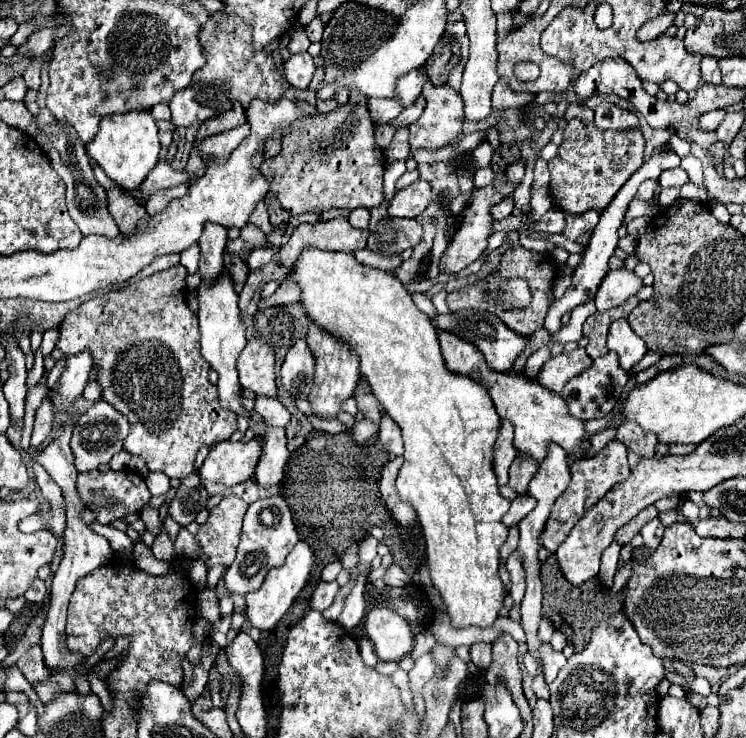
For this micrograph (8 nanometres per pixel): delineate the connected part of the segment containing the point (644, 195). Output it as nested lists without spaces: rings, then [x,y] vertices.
[[[645,180],[645,182],[639,186],[637,196],[639,196],[641,200],[651,200],[651,198],[655,196],[655,192],[657,192],[657,186],[659,186],[657,180]]]

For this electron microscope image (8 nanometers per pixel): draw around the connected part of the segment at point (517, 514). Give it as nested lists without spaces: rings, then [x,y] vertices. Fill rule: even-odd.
[[[529,494],[517,496],[517,498],[511,502],[509,512],[503,516],[503,524],[505,524],[507,528],[517,526],[517,524],[535,508],[535,504],[537,504],[537,500],[535,500],[533,496],[529,496]]]

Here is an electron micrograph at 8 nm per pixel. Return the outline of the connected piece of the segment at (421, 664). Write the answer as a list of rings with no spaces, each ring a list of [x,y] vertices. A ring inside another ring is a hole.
[[[431,650],[425,652],[421,658],[415,660],[415,666],[411,668],[409,672],[409,684],[415,692],[421,692],[421,686],[433,678],[433,672],[435,672],[435,662],[431,660]]]

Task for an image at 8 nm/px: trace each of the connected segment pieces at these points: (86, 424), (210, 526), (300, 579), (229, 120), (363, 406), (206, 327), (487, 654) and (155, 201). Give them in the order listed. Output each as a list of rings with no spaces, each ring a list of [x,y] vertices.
[[[99,400],[87,408],[87,412],[77,420],[73,438],[71,438],[71,450],[75,454],[75,468],[77,472],[91,472],[97,470],[101,464],[109,464],[111,458],[123,450],[123,440],[129,434],[129,422],[121,412],[115,412],[111,404],[105,400]]]
[[[225,496],[219,506],[215,506],[197,534],[197,542],[205,554],[205,564],[229,566],[235,558],[235,548],[239,544],[239,532],[243,526],[243,516],[247,504],[239,496]]]
[[[297,542],[295,548],[291,550],[291,554],[287,556],[285,564],[281,568],[273,568],[263,586],[255,592],[249,592],[245,596],[245,616],[247,620],[251,622],[251,626],[255,626],[257,630],[261,632],[267,632],[267,630],[273,630],[275,624],[285,616],[285,612],[291,608],[293,600],[297,598],[297,594],[301,592],[301,588],[305,586],[307,582],[307,576],[313,568],[313,552],[311,548],[305,544],[305,542]]]
[[[237,104],[229,112],[225,112],[221,116],[217,116],[217,118],[211,118],[211,120],[203,122],[197,132],[196,142],[201,142],[205,138],[209,138],[209,136],[215,136],[219,132],[227,132],[231,128],[237,128],[237,126],[241,126],[245,122],[247,122],[245,110],[241,108],[241,104]]]
[[[361,382],[361,384],[359,384],[359,388],[357,388],[357,392],[355,392],[353,398],[357,400],[357,406],[359,406],[359,410],[363,412],[365,418],[369,418],[369,420],[373,420],[373,422],[379,422],[379,420],[381,420],[379,402],[377,402],[377,398],[373,396],[373,392],[371,392],[371,388],[369,388],[367,382]]]
[[[227,272],[217,280],[215,284],[201,282],[199,286],[199,330],[201,330],[201,354],[211,364],[211,368],[219,374],[219,402],[223,410],[229,410],[233,414],[247,414],[241,398],[241,384],[239,374],[235,368],[235,360],[239,352],[245,348],[245,330],[241,326],[239,318],[239,306],[237,306],[237,292],[233,290],[233,282],[227,276]]]
[[[487,642],[473,644],[469,654],[471,654],[471,662],[481,670],[485,670],[491,664],[491,644],[487,644]]]
[[[181,184],[181,186],[173,186],[173,188],[167,188],[167,190],[155,192],[155,194],[147,200],[147,204],[145,204],[147,214],[149,214],[149,216],[159,214],[173,198],[181,198],[185,192],[187,192],[187,184]]]

